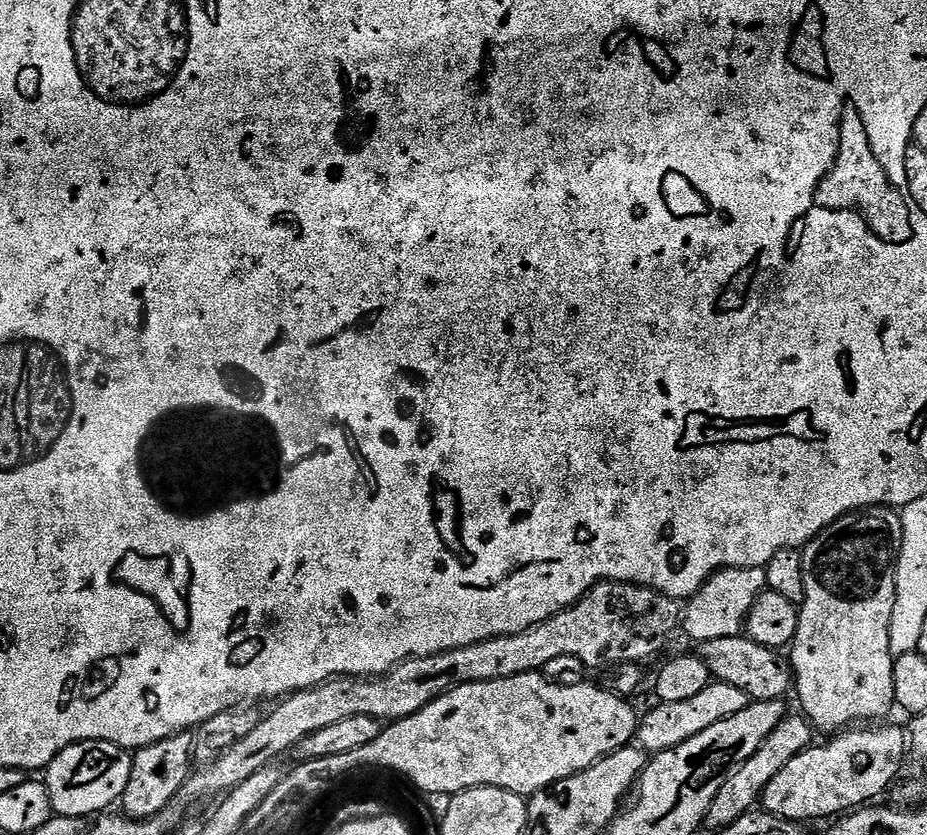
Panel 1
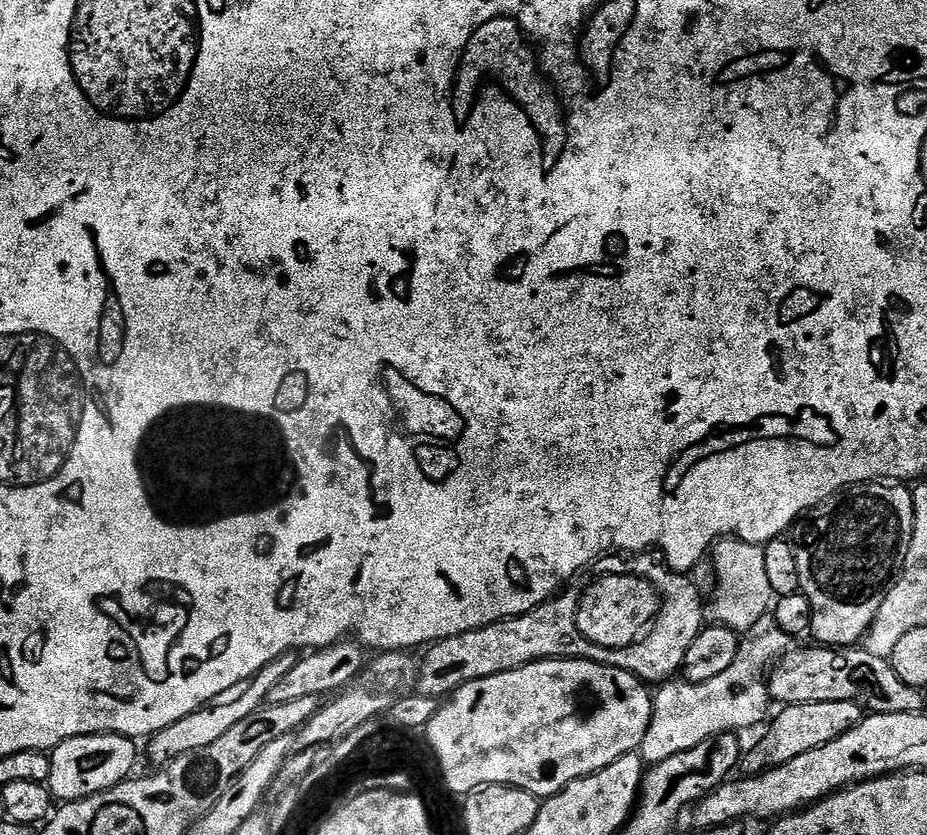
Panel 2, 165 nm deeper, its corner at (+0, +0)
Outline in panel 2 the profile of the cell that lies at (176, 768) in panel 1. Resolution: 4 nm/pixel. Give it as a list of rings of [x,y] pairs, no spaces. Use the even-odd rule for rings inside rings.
[[[292,654],[274,658],[257,676],[248,681],[246,694],[241,694],[238,702],[229,702],[226,706],[213,702],[199,708],[194,714],[172,723],[166,730],[157,732],[147,741],[149,760],[156,764],[154,766],[166,766],[170,761],[177,760],[182,754],[189,753],[190,750],[202,750],[202,746],[210,746],[210,742],[222,738],[222,734],[227,734],[233,726],[238,726],[238,722],[242,722],[242,718],[250,718],[250,714],[265,707],[270,690],[274,686],[278,686],[278,682],[290,670],[294,670],[296,662],[297,657]]]

